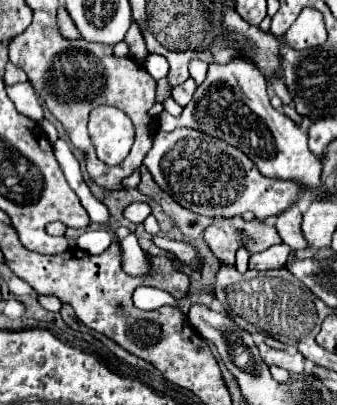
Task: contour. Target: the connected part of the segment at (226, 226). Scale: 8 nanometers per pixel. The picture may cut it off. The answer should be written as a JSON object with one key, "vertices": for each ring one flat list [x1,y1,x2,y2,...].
{"vertices":[[238,216,214,220,204,230,204,238,210,250,216,254,216,258,230,264,234,262,234,254,240,246,246,246,254,254,254,252,264,252,274,244,282,244,274,226,260,220,244,222]]}

